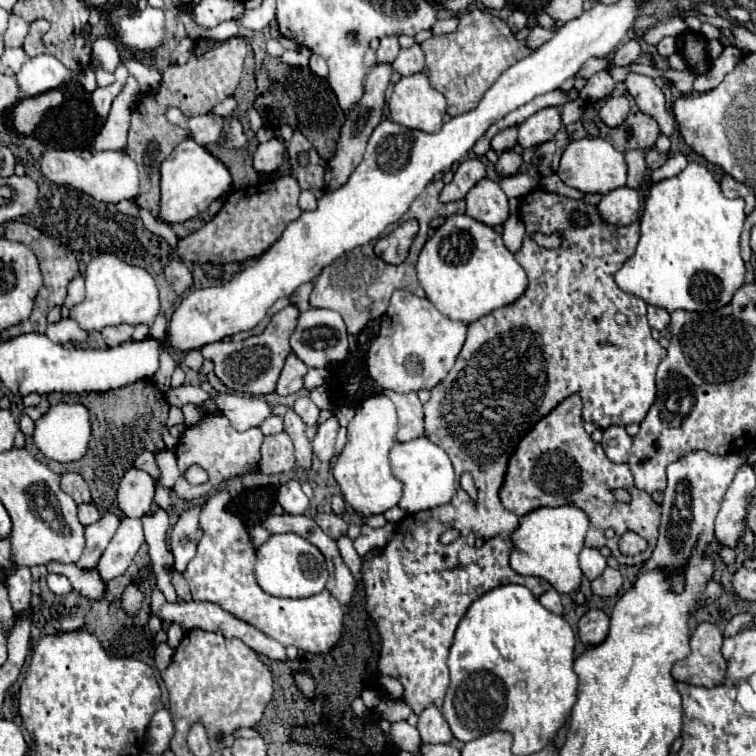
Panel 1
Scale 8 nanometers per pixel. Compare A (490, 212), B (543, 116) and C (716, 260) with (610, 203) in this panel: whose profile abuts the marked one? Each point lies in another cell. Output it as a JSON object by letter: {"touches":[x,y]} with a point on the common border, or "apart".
{"A":"apart","B":"apart","C":{"touches":[641,213]}}

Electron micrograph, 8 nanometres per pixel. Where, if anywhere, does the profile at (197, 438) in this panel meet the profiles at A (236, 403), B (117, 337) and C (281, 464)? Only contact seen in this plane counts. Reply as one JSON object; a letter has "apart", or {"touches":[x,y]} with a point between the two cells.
{"A":{"touches":[235,428]},"B":"apart","C":{"touches":[260,451]}}

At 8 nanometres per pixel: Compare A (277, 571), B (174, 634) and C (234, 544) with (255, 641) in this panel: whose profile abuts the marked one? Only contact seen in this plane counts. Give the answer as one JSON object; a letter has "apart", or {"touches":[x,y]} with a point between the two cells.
{"A":"apart","B":{"touches":[179,624]},"C":{"touches":[242,620]}}

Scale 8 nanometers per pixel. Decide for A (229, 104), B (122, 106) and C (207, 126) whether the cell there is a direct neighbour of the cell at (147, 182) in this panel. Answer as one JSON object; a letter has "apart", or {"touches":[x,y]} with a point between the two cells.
{"A":{"touches":[219,102]},"B":{"touches":[130,120]},"C":{"touches":[183,114]}}

